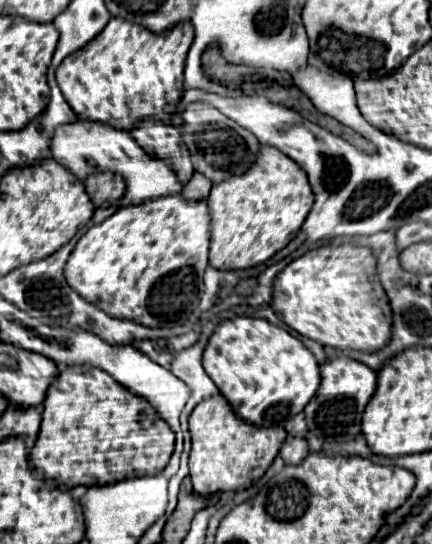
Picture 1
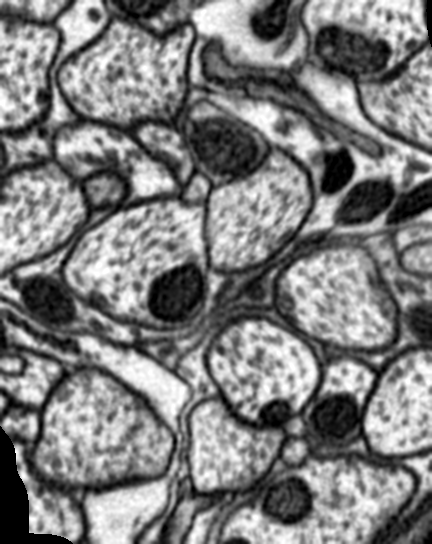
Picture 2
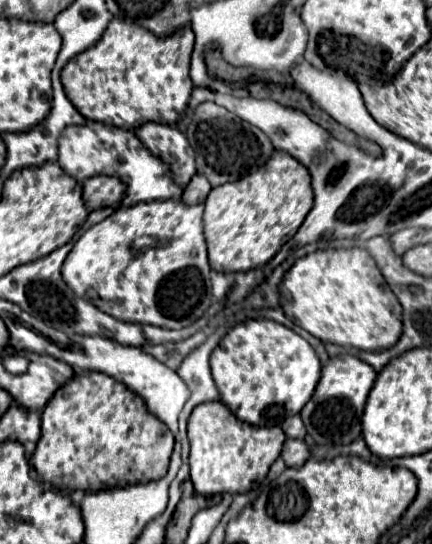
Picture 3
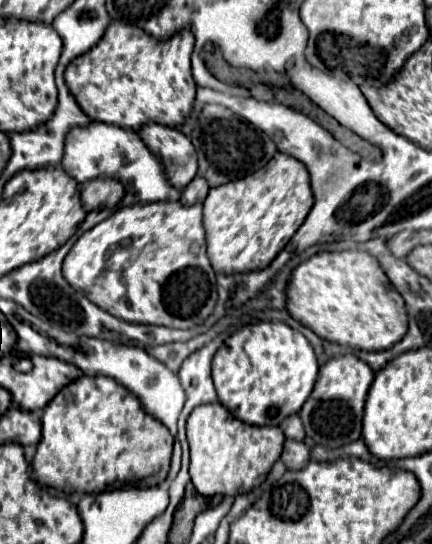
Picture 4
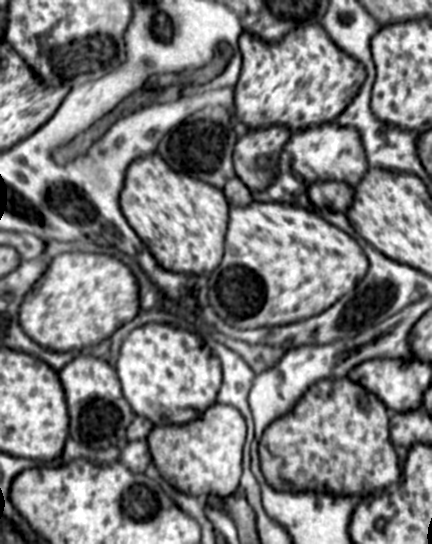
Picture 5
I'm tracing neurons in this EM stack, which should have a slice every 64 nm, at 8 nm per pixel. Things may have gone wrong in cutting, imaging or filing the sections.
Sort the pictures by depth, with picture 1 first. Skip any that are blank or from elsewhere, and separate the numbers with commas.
1, 2, 3, 4, 5

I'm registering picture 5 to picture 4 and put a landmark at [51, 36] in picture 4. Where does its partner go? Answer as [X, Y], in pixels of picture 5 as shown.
[380, 36]

